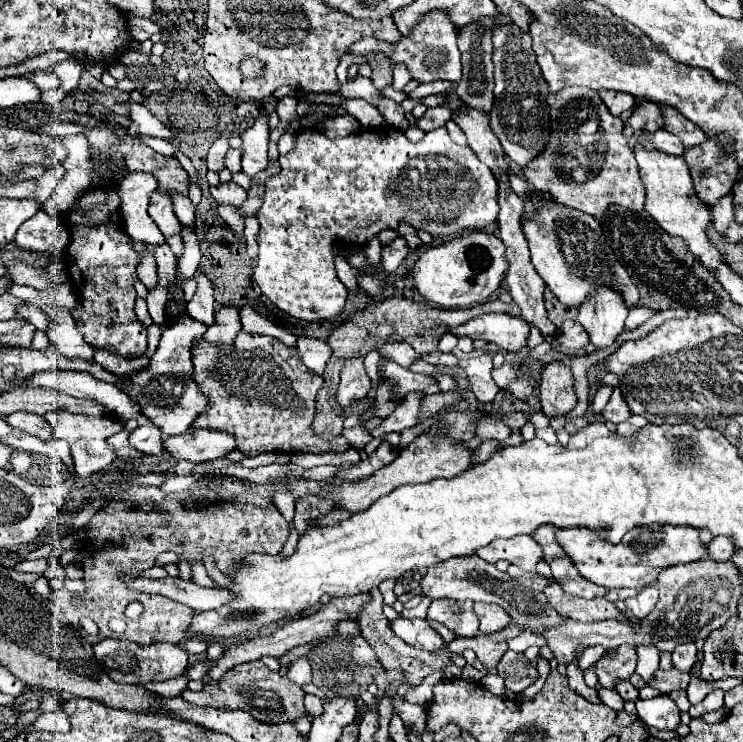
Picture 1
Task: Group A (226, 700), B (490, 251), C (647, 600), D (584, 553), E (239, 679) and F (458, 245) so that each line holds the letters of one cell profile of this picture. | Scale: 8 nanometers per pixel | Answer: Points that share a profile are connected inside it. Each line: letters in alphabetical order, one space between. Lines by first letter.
A E
B F
C
D

